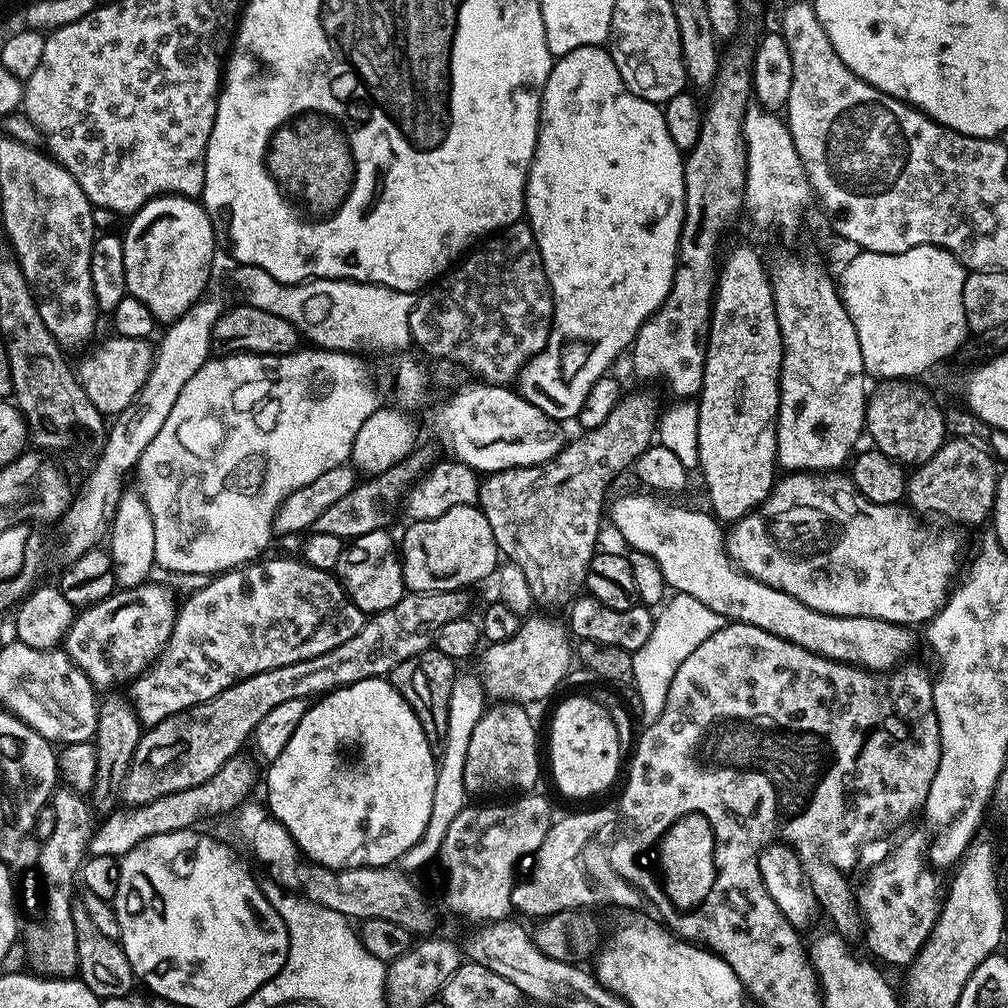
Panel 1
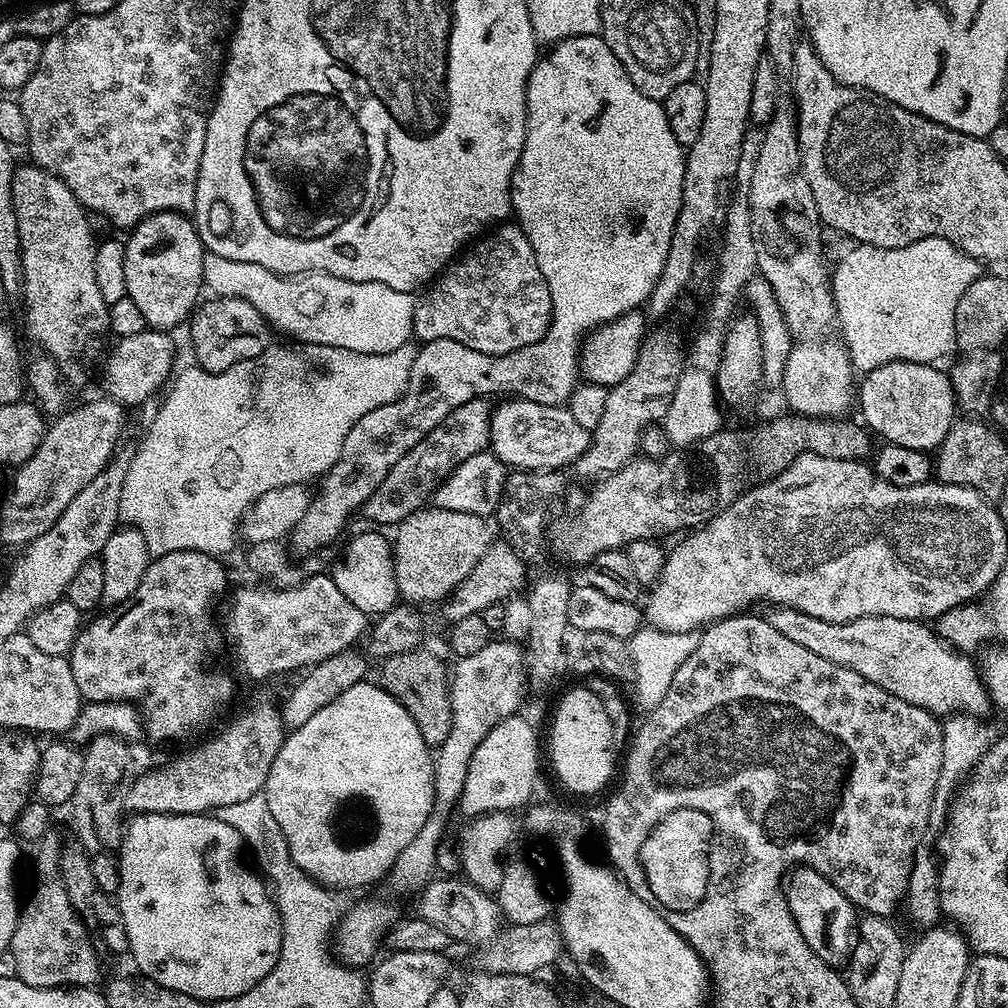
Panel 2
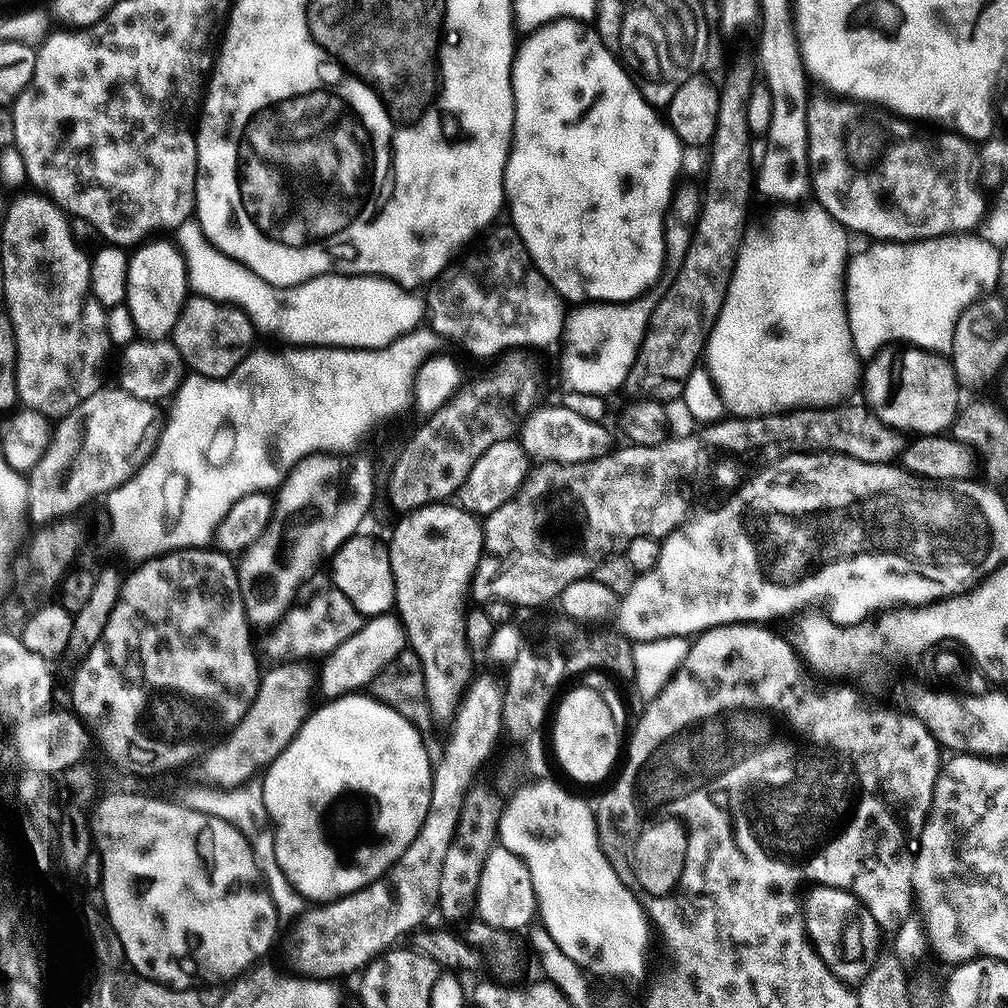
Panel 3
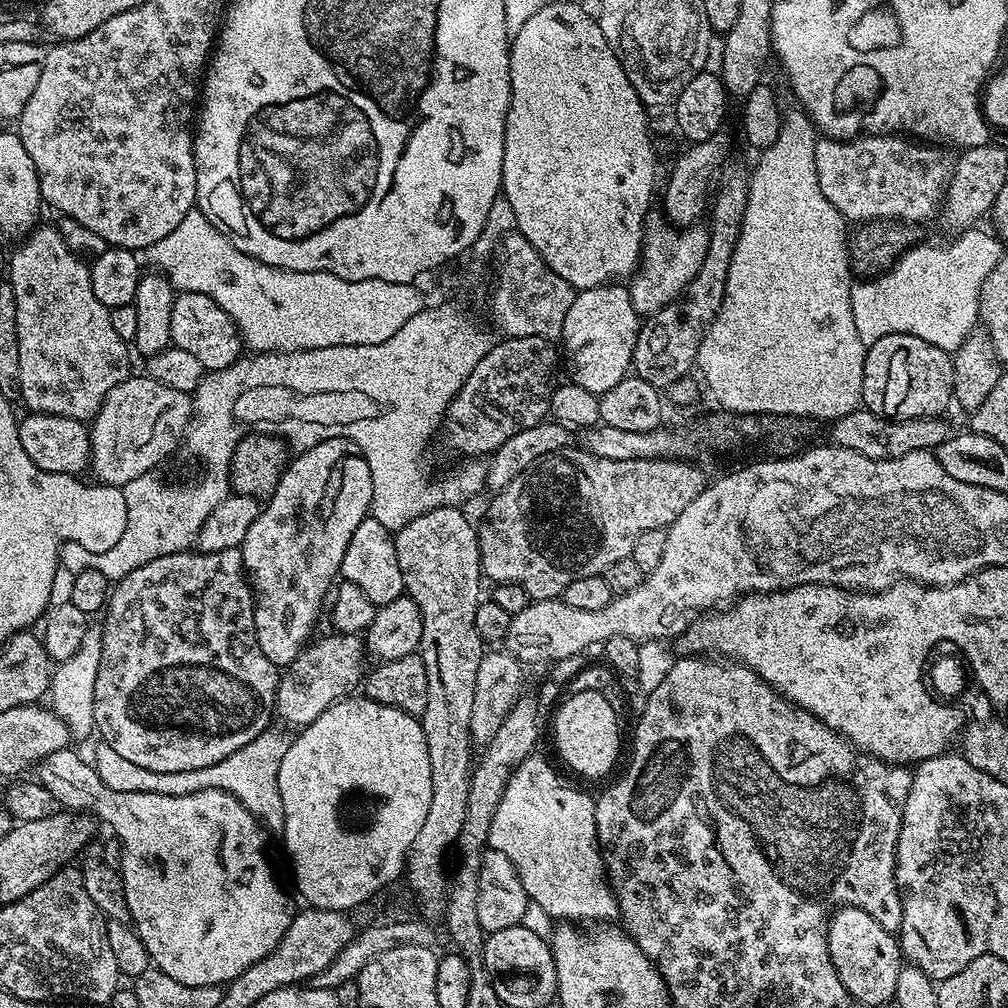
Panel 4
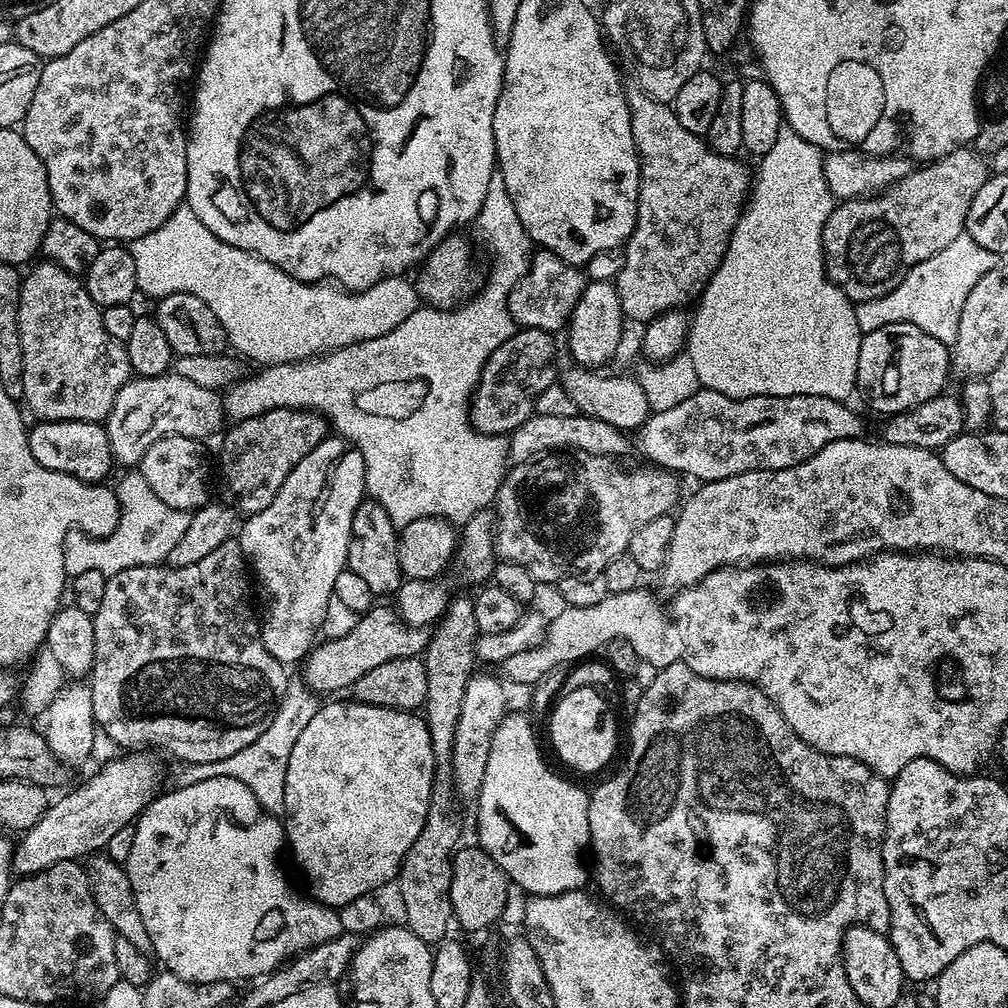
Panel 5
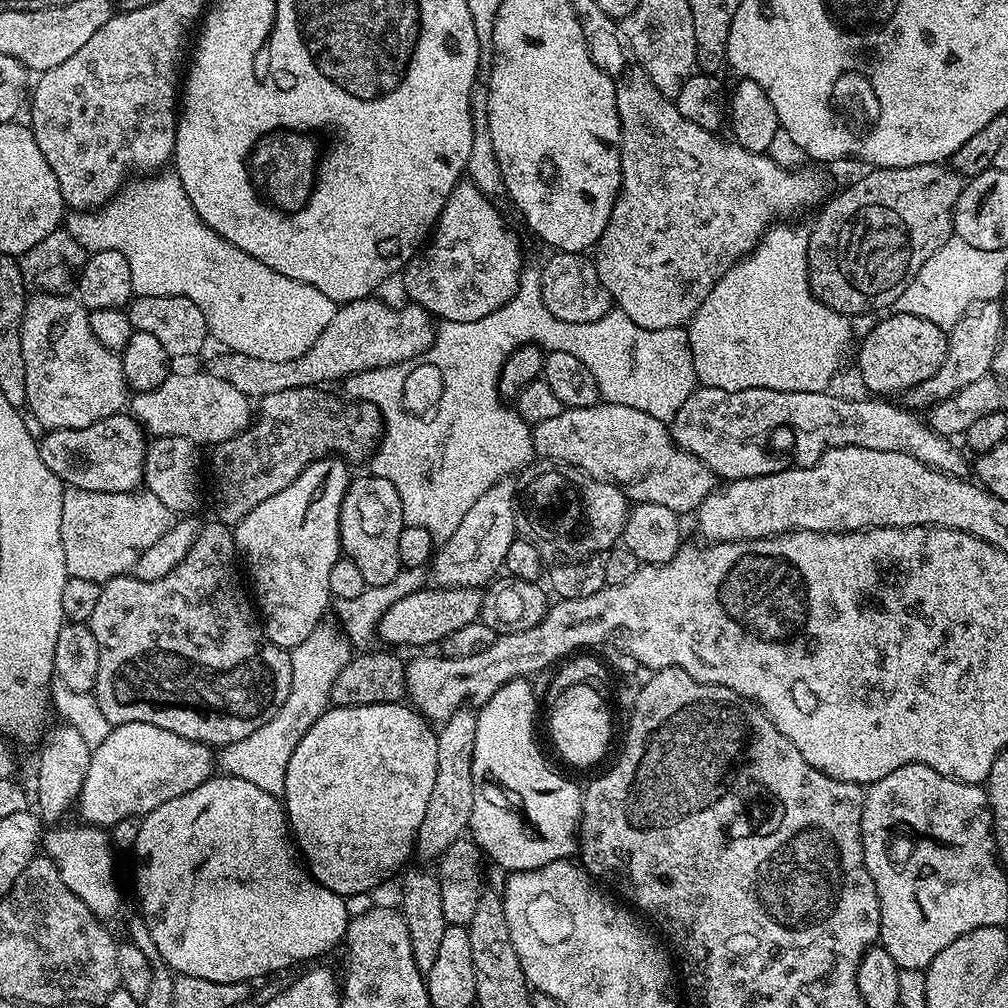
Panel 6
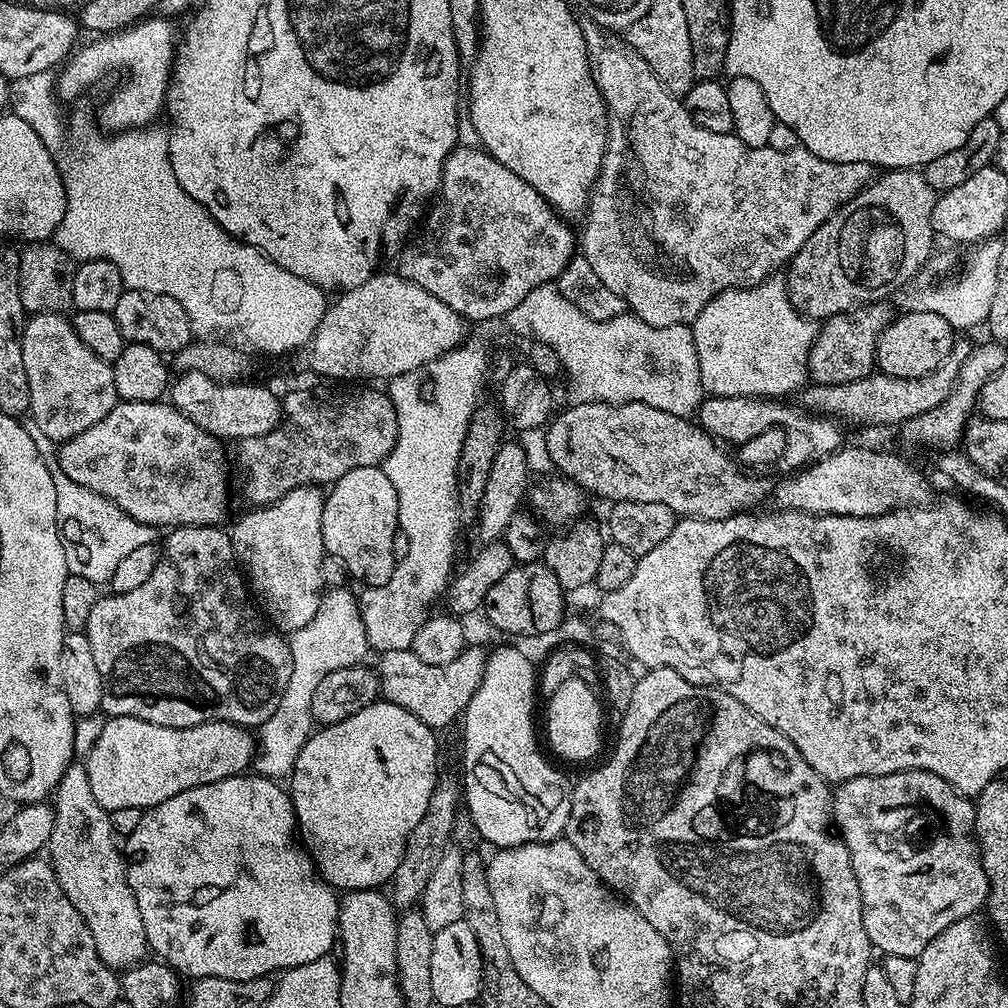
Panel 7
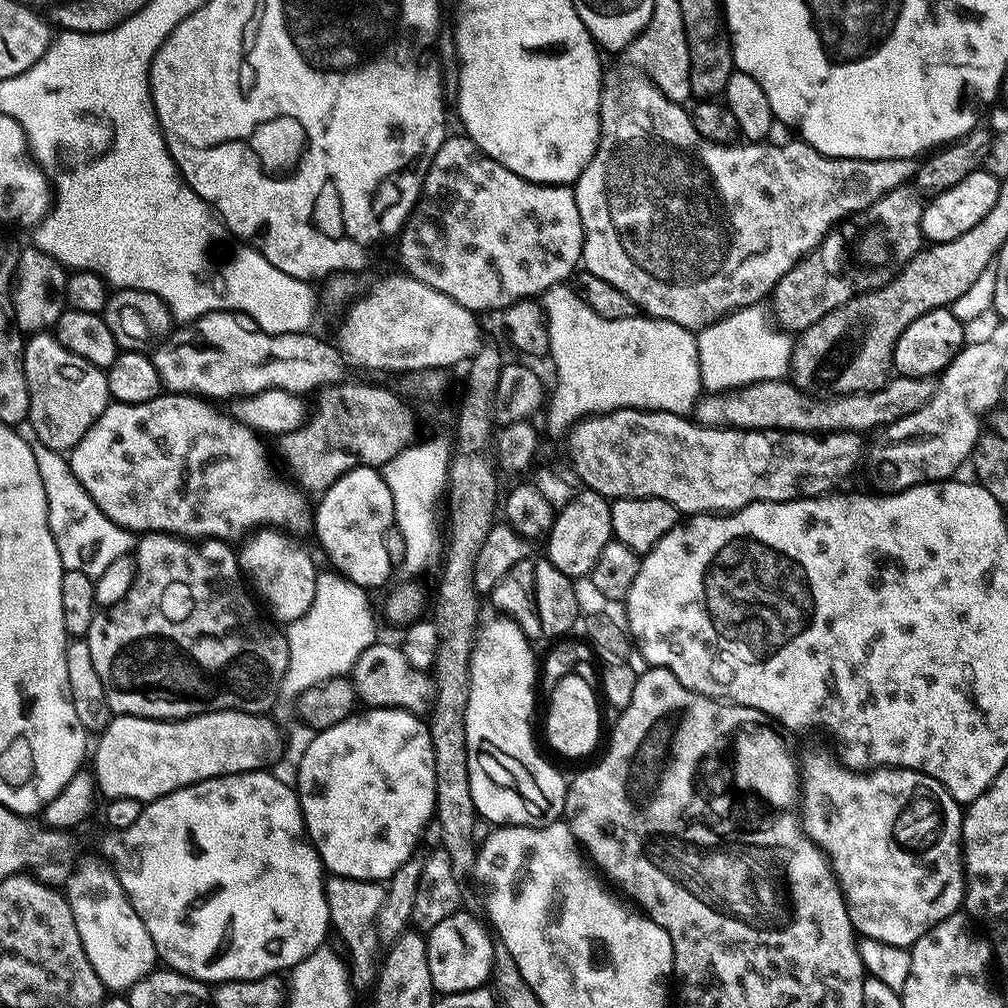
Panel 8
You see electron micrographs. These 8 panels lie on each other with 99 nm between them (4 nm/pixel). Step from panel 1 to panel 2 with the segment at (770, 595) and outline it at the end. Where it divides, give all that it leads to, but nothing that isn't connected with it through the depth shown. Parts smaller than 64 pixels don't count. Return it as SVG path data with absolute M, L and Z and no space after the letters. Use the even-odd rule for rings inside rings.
M776 606L771 609L772 613L767 613L766 619L770 626L774 626L774 630L778 630L778 634L783 634L784 637L790 638L790 642L798 642L798 646L806 646L806 650L814 650L814 654L818 654L818 658L826 658L830 662L834 662L838 666L846 666L850 670L854 670L858 674L862 674L862 678L866 678L870 682L874 682L874 686L882 686L882 690L886 690L890 694L894 694L894 698L902 698L902 702L910 702L914 706L922 706L928 712L937 714L971 714L981 718L987 717L990 709L990 697L988 689L984 687L983 680L980 679L980 674L975 663L972 664L960 652L955 652L955 647L949 646L935 631L932 632L927 623L915 620L903 620L902 618L890 618L889 616L863 616L857 620L847 620L841 624L831 624L825 620L814 618L810 614L802 614L802 610L794 610L793 608L785 608Z

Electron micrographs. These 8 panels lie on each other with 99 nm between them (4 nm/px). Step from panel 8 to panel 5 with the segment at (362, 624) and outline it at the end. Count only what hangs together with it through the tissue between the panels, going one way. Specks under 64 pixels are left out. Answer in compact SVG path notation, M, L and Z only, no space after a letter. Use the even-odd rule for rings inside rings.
M303 682L289 683L275 714L272 715L270 726L266 726L266 730L262 730L262 734L258 738L254 738L254 742L250 742L250 746L242 746L242 750L238 750L238 754L230 754L230 758L222 758L220 762L185 767L179 783L181 785L193 784L202 782L206 778L218 778L219 776L238 778L238 782L242 782L251 790L254 798L258 798L258 802L267 812L283 813L286 778L283 774L278 775L278 772L275 772L276 759L280 756L279 767L281 769L290 766L290 754L294 754L294 742L298 742L302 730L306 730L306 726L310 726L310 718L314 718L314 714L322 706L321 701L316 700L319 700L317 693L313 692L307 684ZM280 744L284 744L281 752L279 752Z

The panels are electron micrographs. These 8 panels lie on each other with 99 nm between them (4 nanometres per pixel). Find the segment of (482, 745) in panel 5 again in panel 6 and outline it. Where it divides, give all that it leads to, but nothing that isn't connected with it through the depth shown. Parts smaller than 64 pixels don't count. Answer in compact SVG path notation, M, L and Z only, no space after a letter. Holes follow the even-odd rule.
M463 708L456 711L439 727L436 739L438 742L438 771L435 775L429 805L426 806L425 817L422 818L422 824L416 831L414 845L416 858L437 861L454 841L463 837L471 823L474 804L473 752L477 734L477 715L469 710Z

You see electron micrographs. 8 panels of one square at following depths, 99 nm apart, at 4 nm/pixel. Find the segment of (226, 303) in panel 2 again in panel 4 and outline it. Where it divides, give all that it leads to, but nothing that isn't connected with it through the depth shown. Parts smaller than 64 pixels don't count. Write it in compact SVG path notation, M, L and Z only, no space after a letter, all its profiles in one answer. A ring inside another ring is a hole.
M182 292L172 301L170 310L170 338L175 347L194 354L206 370L228 368L241 359L242 341L236 323L206 294L201 292Z

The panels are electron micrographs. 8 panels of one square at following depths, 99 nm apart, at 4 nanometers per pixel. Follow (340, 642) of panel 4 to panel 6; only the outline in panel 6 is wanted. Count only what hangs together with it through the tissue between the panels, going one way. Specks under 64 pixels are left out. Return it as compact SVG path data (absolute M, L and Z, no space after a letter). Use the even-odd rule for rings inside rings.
M428 586L423 590L410 594L406 598L400 598L386 610L382 621L382 640L384 636L385 645L396 646L392 644L409 644L412 648L420 648L423 644L434 644L442 642L454 630L462 630L462 626L470 626L477 623L480 619L482 610L483 591L477 588L441 588L439 586Z

